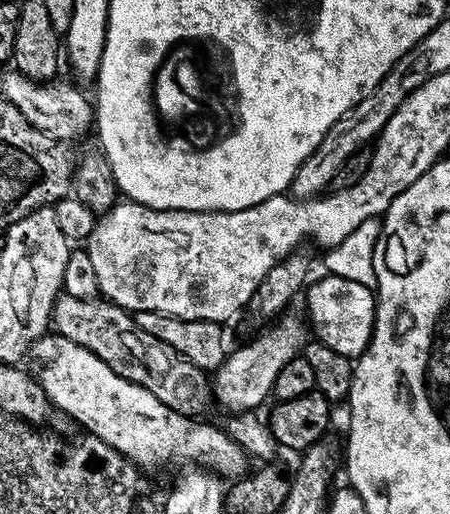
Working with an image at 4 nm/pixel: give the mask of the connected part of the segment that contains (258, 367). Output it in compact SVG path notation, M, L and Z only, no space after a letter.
M290 312L281 314L272 329L240 346L235 353L233 350L213 374L213 400L215 402L218 400L227 409L227 414L235 415L257 410L257 405L266 396L269 398L273 394L276 375L280 375L280 367L284 367L284 363L288 363L293 357L299 356L303 350L308 339L307 324L303 318L301 320Z

